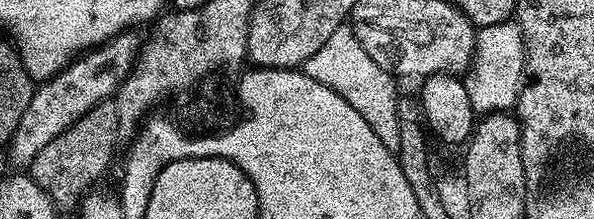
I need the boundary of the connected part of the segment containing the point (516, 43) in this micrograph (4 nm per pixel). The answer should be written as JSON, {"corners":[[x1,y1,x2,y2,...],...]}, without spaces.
{"corners":[[509,21,479,28,476,32,475,59,466,75,473,112,480,117,494,111,511,112,520,97,520,88,525,79,524,38,520,24]]}

